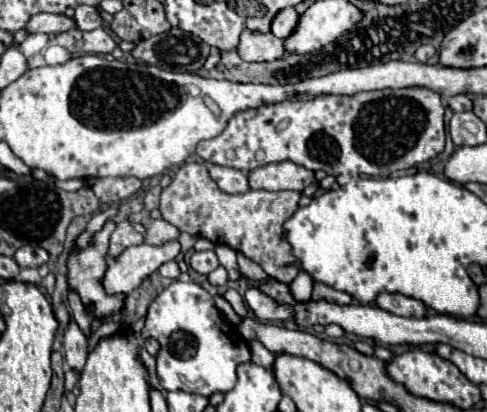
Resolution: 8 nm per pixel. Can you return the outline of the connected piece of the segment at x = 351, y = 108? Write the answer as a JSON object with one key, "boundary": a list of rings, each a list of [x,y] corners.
{"boundary":[[[426,87],[362,91],[358,95],[320,95],[314,99],[286,99],[282,103],[262,103],[260,107],[238,111],[230,117],[226,129],[208,141],[200,141],[196,155],[214,165],[228,165],[250,173],[262,165],[292,161],[310,171],[326,171],[328,175],[364,173],[372,177],[388,177],[394,171],[410,169],[430,161],[444,151],[444,107],[440,95]]]}

